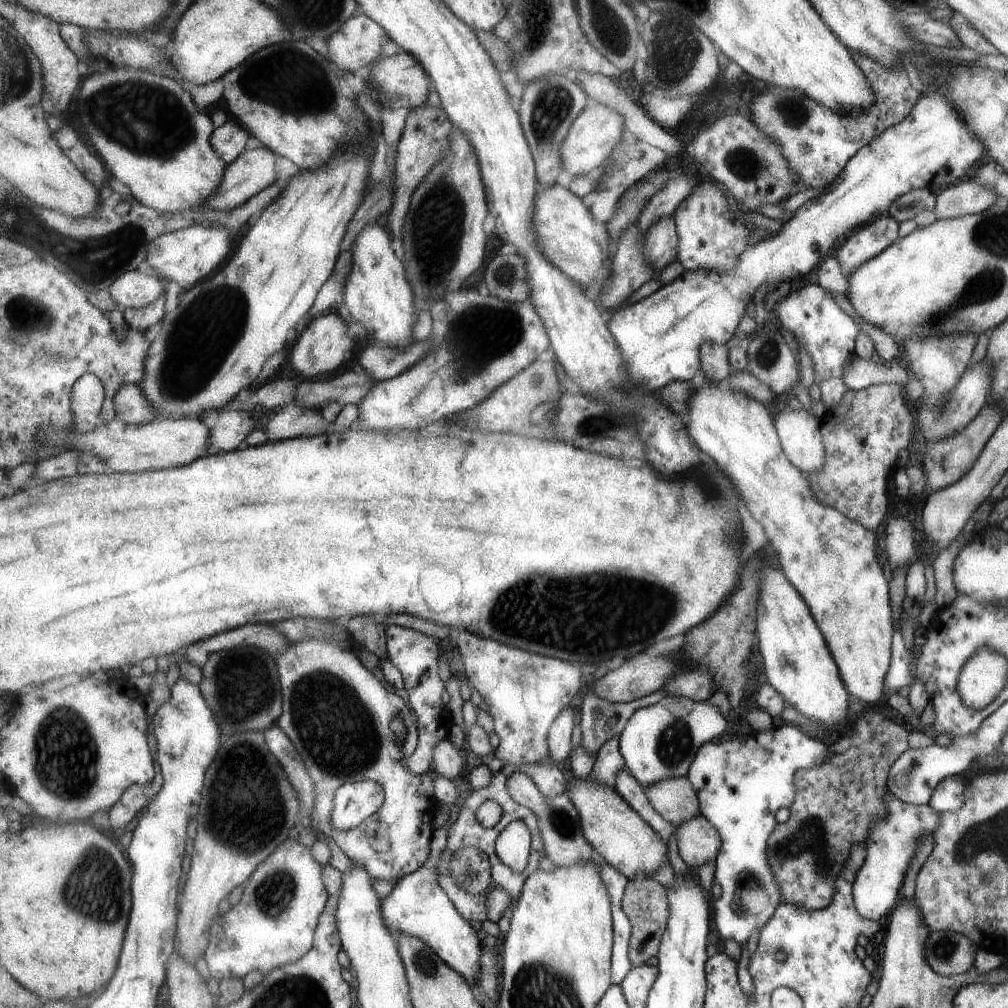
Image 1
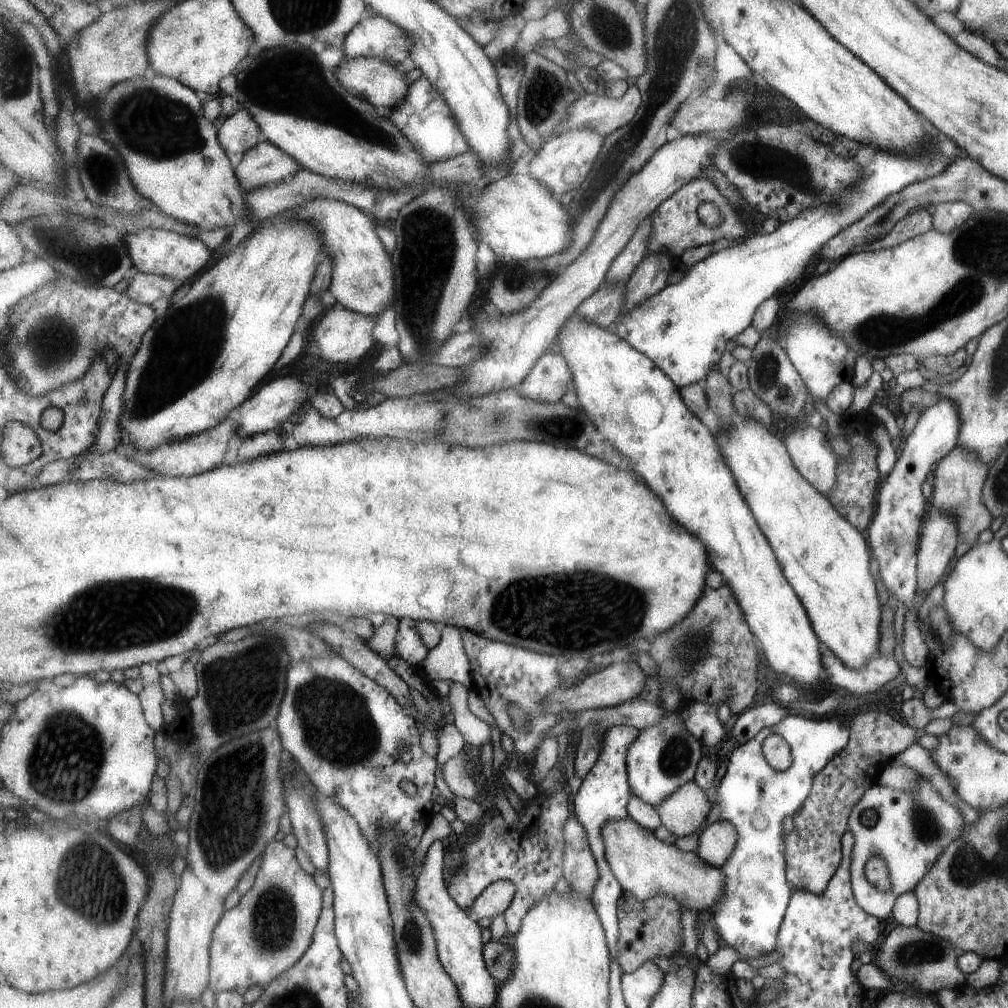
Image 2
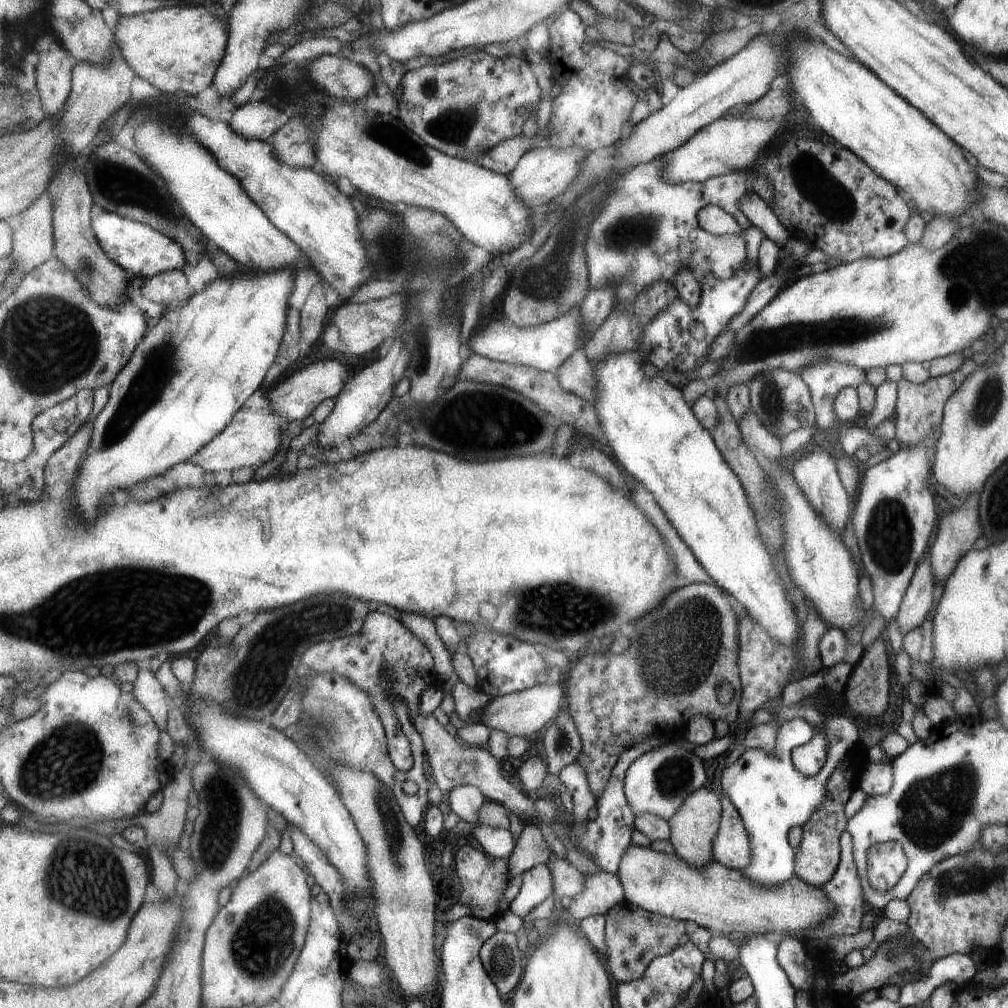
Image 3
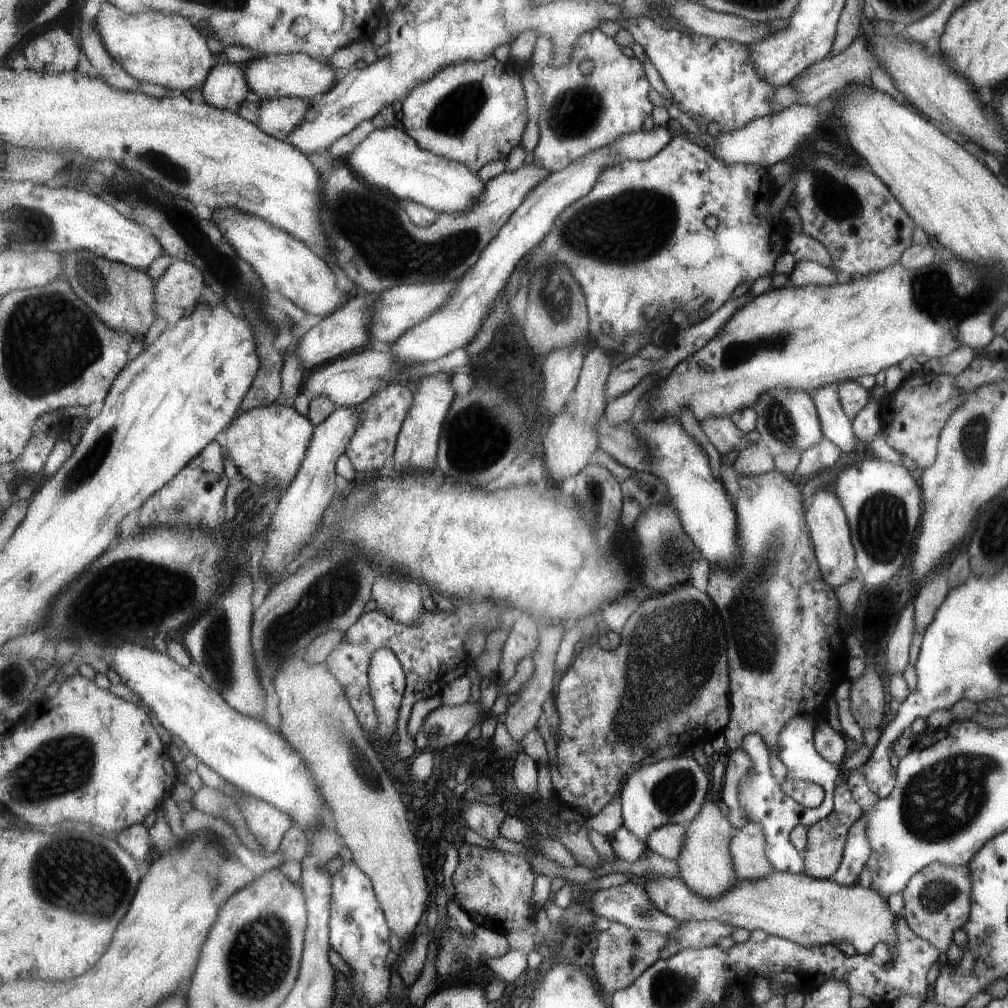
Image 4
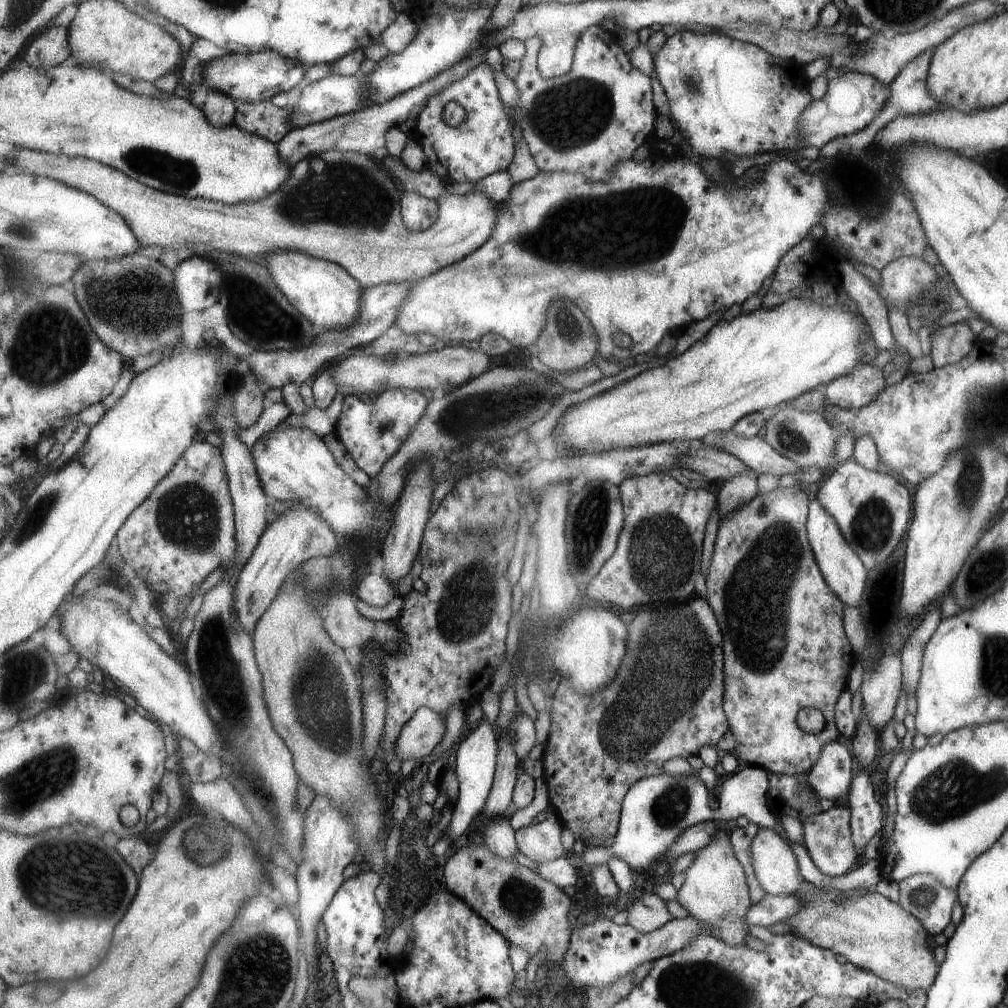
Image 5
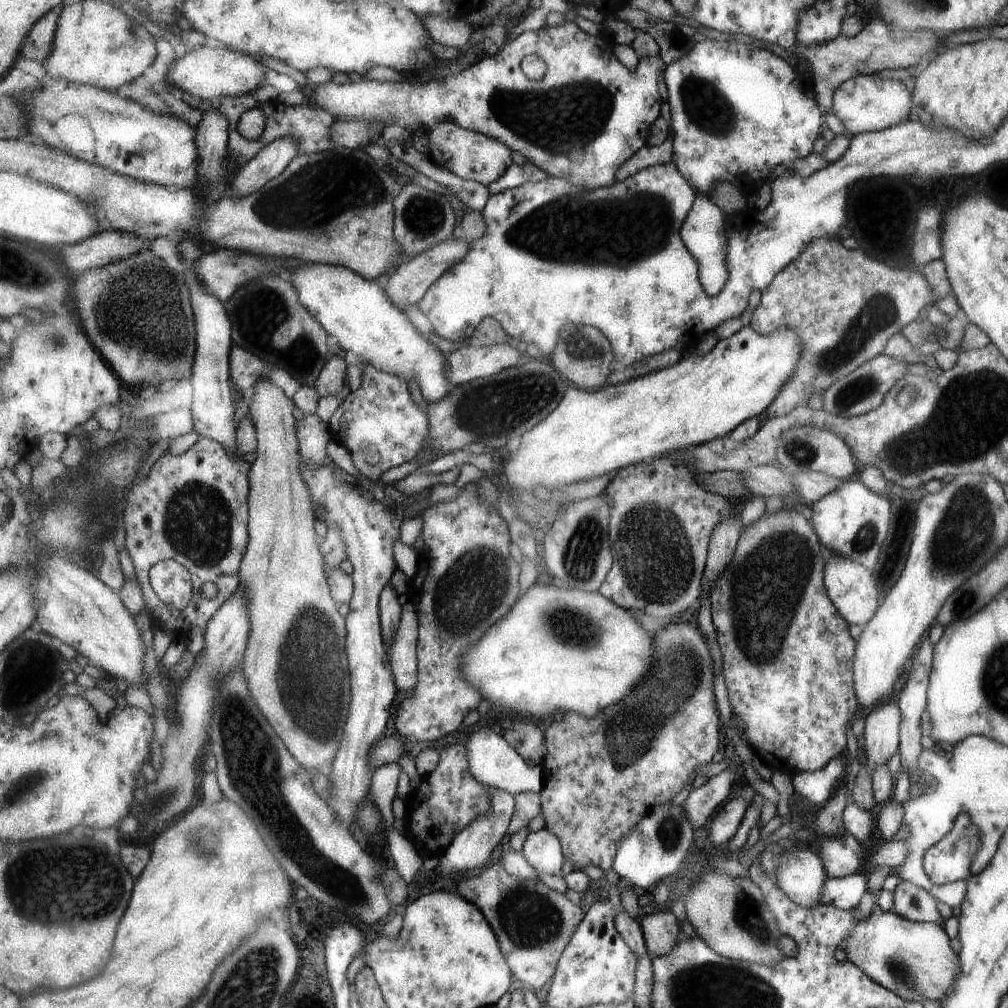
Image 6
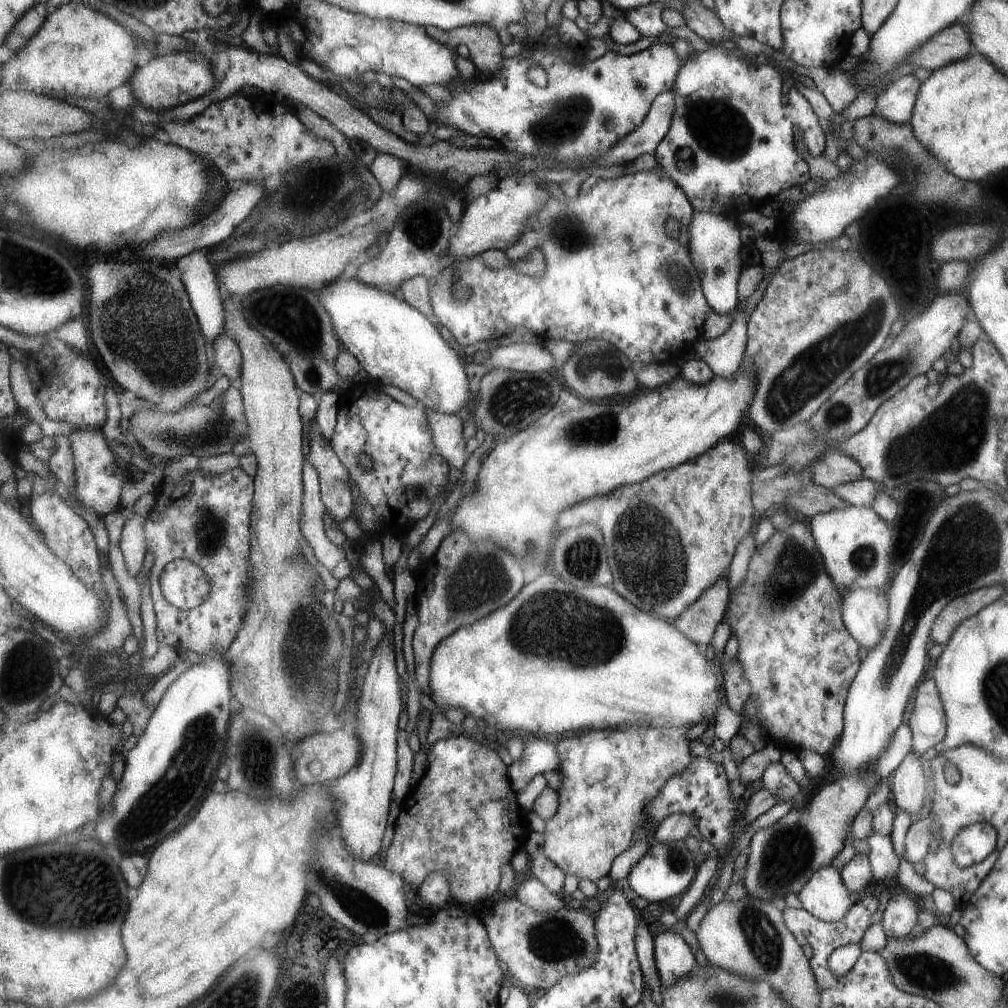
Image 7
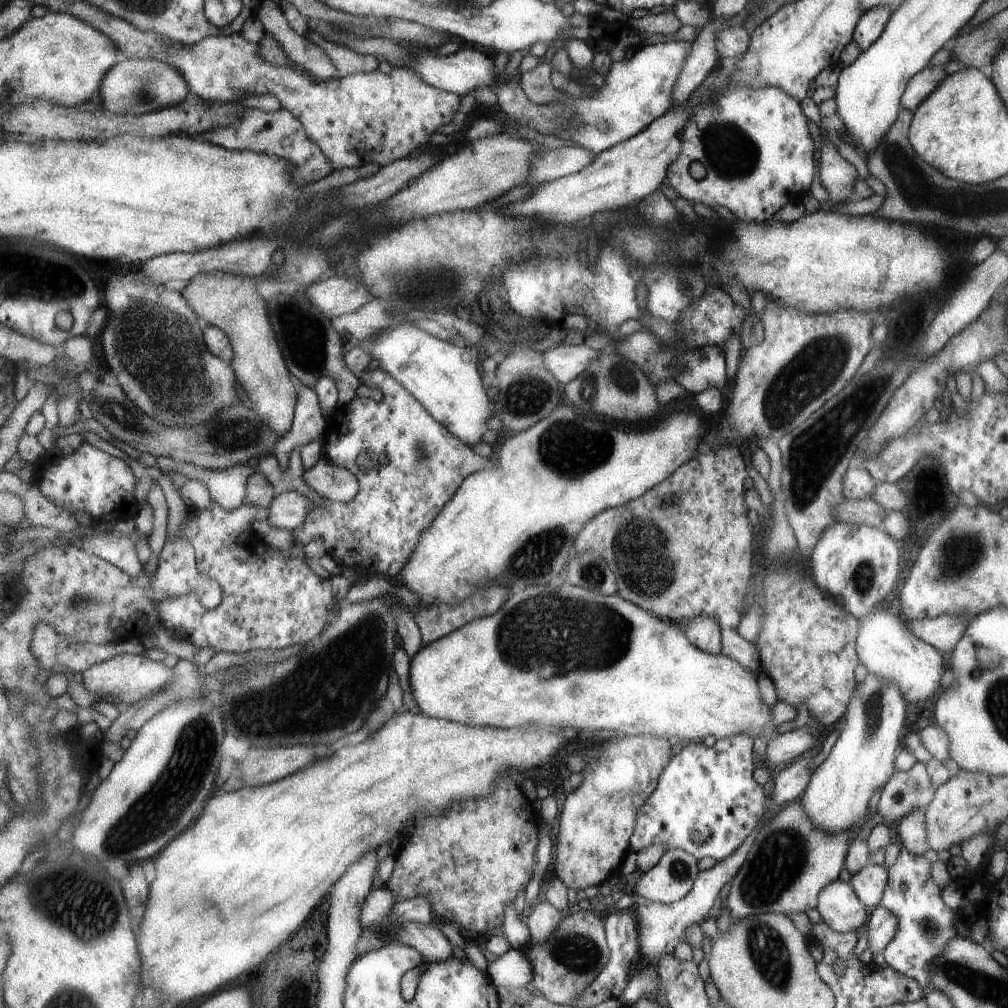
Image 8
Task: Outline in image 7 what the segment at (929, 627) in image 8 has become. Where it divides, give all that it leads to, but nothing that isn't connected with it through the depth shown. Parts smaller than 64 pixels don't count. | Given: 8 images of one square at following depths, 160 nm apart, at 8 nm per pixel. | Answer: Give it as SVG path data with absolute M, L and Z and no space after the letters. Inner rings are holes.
M993 584L993 586L983 586L962 596L954 597L936 618L930 641L944 646L945 642L952 637L953 630L965 621L965 618L980 612L1003 593L1005 593L1003 586Z

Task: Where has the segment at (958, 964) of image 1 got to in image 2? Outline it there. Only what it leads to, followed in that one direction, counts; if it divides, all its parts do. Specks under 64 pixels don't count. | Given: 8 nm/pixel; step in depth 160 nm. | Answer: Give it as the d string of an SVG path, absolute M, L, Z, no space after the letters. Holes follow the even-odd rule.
M915 925L912 927L895 926L887 932L881 942L881 949L875 950L871 956L871 963L880 971L885 972L889 978L897 978L900 982L906 982L913 989L919 989L923 992L934 993L939 989L954 989L966 982L965 975L957 968L956 960L962 951L957 950L952 943L939 938L938 936L919 930Z

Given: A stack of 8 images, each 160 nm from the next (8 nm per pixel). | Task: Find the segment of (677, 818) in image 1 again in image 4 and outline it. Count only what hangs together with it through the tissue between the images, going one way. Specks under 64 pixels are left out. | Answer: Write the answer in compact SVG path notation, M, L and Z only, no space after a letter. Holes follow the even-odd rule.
M705 802L701 812L688 824L686 841L677 860L679 876L688 888L706 899L715 901L736 886L739 880L730 851L732 840L738 833L730 818L713 802Z

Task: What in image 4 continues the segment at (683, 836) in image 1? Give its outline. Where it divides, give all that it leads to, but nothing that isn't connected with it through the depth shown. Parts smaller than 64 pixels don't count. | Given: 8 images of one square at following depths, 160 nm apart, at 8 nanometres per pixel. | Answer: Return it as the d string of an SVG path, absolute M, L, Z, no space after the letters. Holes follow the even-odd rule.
M747 823L739 829L732 840L730 851L737 877L743 881L761 881L777 872L768 857L768 840L759 823Z

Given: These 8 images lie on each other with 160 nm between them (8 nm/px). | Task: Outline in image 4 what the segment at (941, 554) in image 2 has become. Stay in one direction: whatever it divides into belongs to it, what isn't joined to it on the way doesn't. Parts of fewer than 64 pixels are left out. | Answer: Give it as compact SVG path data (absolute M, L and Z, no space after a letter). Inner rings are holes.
M912 602L905 604L899 612L893 634L886 644L884 667L890 678L893 674L901 674L906 667L909 643L914 636L914 608Z

